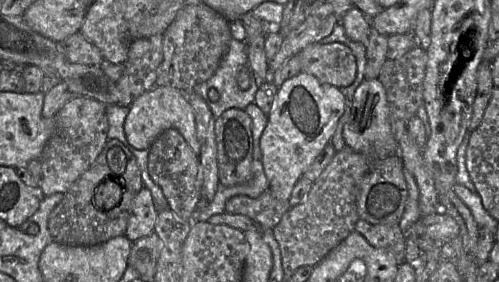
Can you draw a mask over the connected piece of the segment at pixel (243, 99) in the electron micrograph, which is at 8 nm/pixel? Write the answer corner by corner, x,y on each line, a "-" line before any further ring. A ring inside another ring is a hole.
232,38
212,77
193,87
192,91
204,99
215,118
227,109
245,109
247,105
254,102
256,91
263,82
260,77
257,76
256,79
251,73
250,87
246,90
240,89
237,73
243,67
248,67
248,45
246,42
-
210,88
218,91
217,101
209,99

